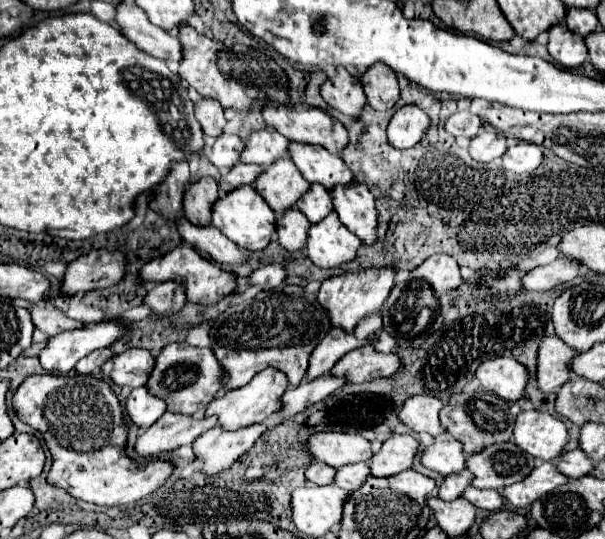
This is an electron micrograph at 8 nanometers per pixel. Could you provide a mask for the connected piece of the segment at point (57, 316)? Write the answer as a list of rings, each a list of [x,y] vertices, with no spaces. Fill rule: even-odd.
[[[31,307],[29,309],[31,319],[35,323],[37,329],[41,329],[43,333],[47,333],[49,337],[61,333],[61,331],[69,331],[69,329],[77,329],[83,327],[83,323],[67,317],[63,311],[59,309],[45,309],[45,307]]]

